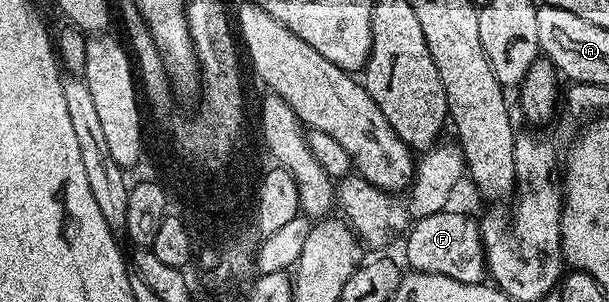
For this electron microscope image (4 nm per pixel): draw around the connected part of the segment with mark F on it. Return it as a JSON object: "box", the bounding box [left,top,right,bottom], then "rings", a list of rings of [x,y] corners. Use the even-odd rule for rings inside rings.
{"box":[407,208,488,284],"rings":[[[446,208],[435,215],[427,215],[407,230],[407,262],[412,271],[440,274],[459,280],[461,284],[477,284],[488,277],[487,253],[483,250],[483,234],[479,222],[467,214]]]}

